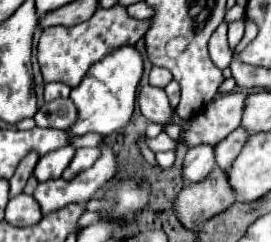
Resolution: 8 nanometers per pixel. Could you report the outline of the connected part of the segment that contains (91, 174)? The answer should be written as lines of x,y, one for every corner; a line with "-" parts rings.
100,140
100,158
96,164
70,182
58,178
58,180
46,180
40,182
34,190
34,198
38,200
44,214
50,214
52,210
64,208
70,202
88,202
102,186
112,182
116,178
116,154
112,146
106,140

